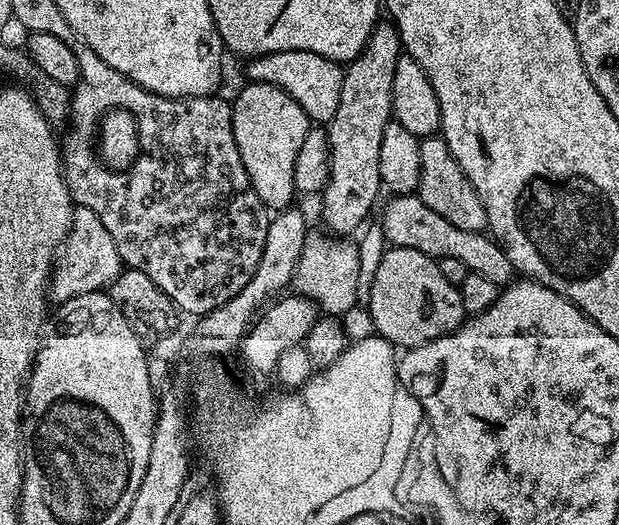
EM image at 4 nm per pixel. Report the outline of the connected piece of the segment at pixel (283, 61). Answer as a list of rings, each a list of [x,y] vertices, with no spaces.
[[[274,51],[261,57],[247,58],[243,64],[249,82],[273,85],[286,91],[286,95],[306,111],[309,122],[327,123],[334,119],[338,102],[342,100],[344,69],[341,62],[326,59],[314,51]]]

